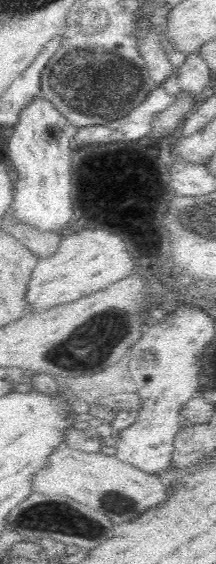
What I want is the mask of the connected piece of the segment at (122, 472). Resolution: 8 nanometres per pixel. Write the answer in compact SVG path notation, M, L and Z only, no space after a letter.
M67 445L56 447L50 455L46 469L34 475L32 491L42 495L66 495L74 501L101 511L114 523L124 523L138 517L148 508L167 500L166 483L157 475L145 473L132 465L119 461L115 455L85 453Z

